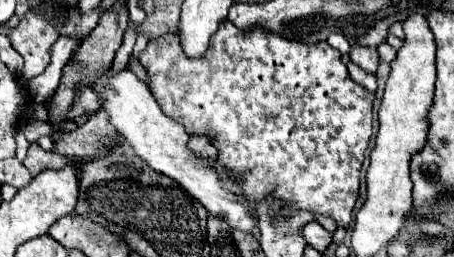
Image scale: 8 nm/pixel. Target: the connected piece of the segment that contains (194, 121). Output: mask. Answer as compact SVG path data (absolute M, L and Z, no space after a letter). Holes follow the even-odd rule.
M223 20L203 56L185 56L177 28L151 40L139 54L139 62L147 68L149 88L161 110L181 122L187 134L201 134L211 140L219 150L215 168L225 182L225 190L245 196L253 212L265 198L275 198L279 210L307 210L331 216L343 228L351 224L359 198L359 172L373 132L371 110L375 94L349 78L339 50L327 42L305 44L287 40L261 26L241 30ZM227 172L235 174L241 184L235 184Z

